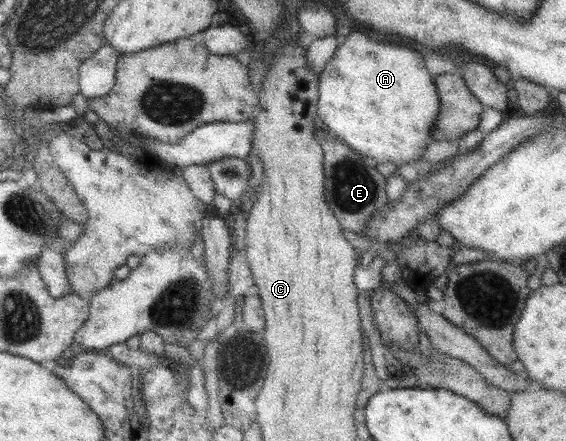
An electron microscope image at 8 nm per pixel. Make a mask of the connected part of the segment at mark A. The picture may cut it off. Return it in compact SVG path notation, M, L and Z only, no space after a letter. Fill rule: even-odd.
M353 31L349 33L344 39L344 42L339 46L335 53L331 56L331 59L327 62L327 65L323 68L318 75L317 86L317 103L316 103L316 115L321 119L321 123L325 125L327 131L339 138L345 145L351 147L352 150L360 154L361 156L369 157L369 161L379 161L379 163L394 163L396 166L402 166L406 163L413 163L418 159L422 159L422 153L425 146L428 145L432 139L431 128L435 125L436 117L440 108L440 101L436 92L434 80L431 79L431 75L427 73L425 65L423 65L423 59L417 51L405 47L405 45L397 45L397 43L385 43L385 41L379 41L375 35L367 35L365 31Z

